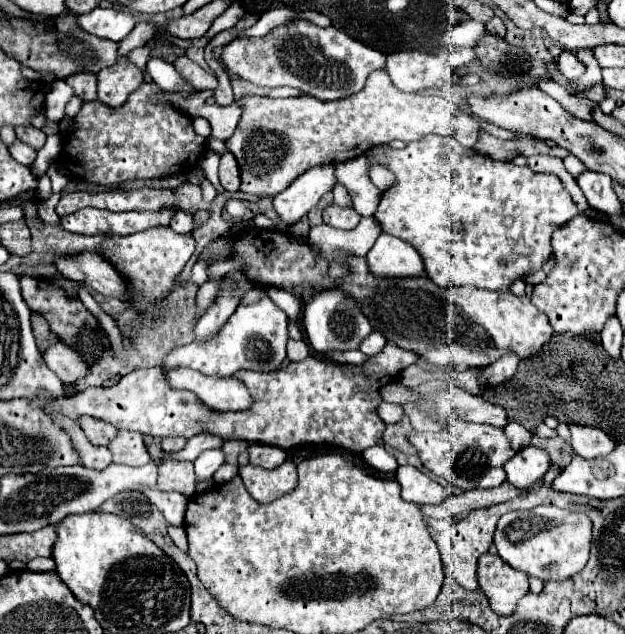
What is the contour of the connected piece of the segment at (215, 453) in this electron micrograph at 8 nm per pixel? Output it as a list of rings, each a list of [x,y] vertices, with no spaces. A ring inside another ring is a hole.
[[[211,448],[211,450],[203,452],[203,454],[199,454],[199,458],[195,460],[197,482],[211,478],[217,472],[217,468],[223,464],[223,460],[225,460],[225,454],[223,454],[221,448]]]

